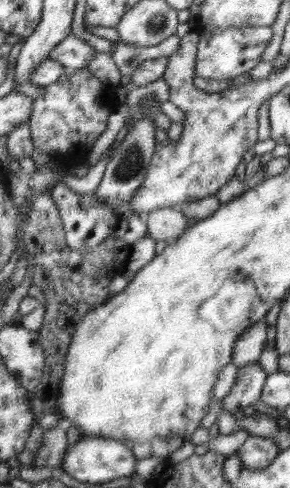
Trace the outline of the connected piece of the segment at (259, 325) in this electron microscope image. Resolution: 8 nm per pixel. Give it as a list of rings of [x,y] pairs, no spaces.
[[[263,318],[237,338],[230,361],[232,364],[240,368],[258,361],[263,349],[265,349],[267,326],[268,323]]]

